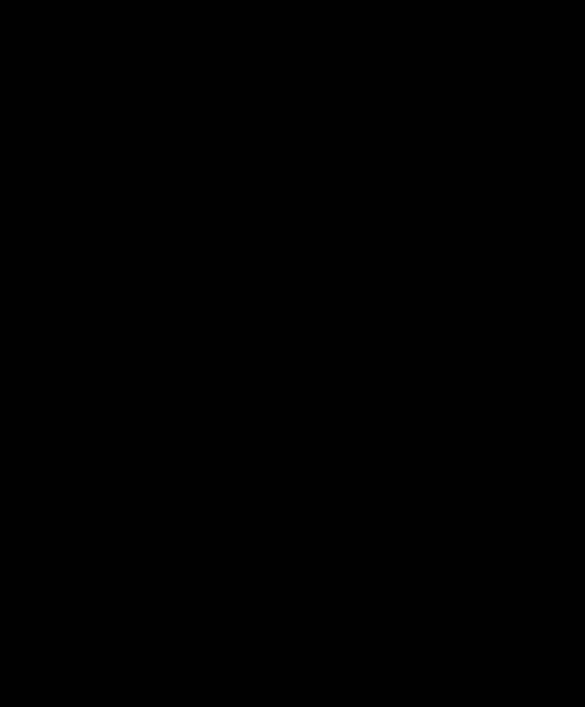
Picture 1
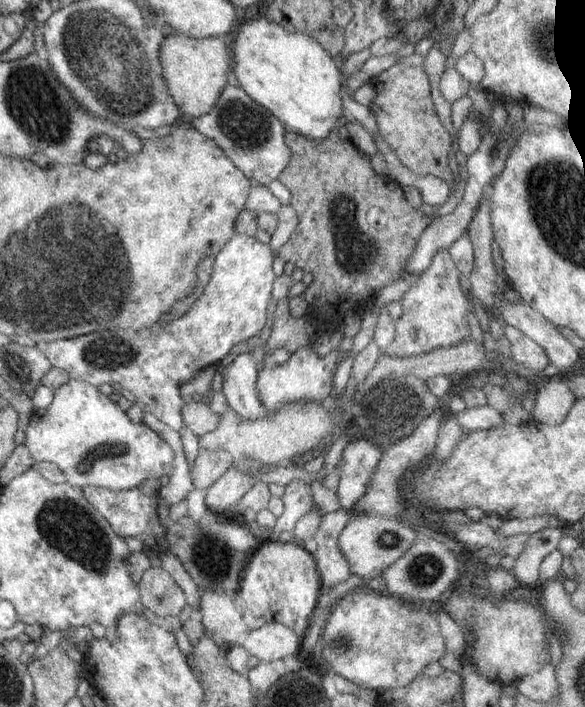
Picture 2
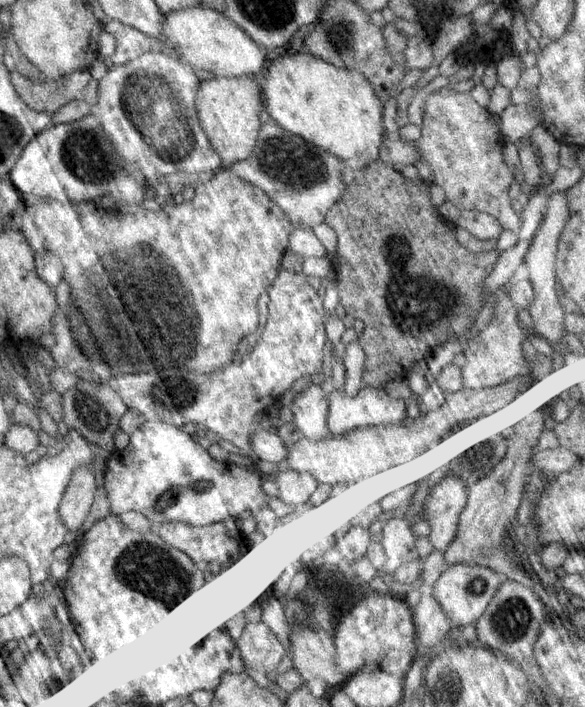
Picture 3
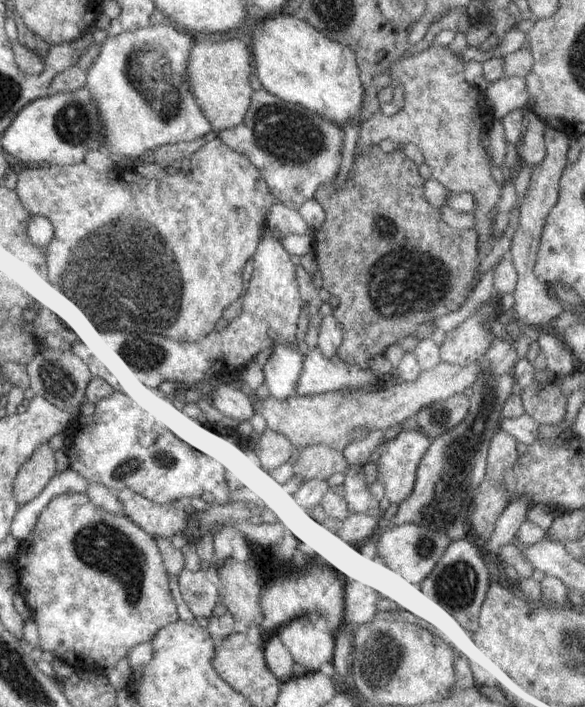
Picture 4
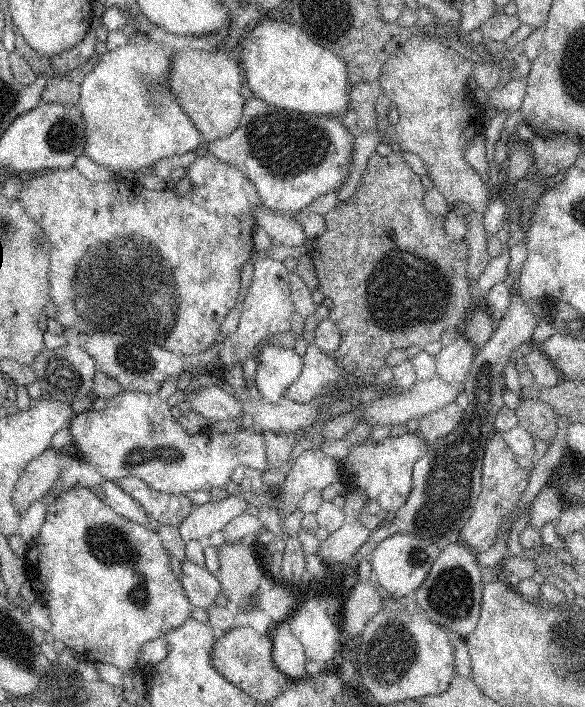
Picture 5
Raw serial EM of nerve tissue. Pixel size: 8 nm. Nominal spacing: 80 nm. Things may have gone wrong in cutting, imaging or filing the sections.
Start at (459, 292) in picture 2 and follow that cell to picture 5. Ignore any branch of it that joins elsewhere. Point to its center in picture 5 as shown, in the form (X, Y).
(453, 363)

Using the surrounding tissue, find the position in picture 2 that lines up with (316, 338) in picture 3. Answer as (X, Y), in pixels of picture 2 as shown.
(260, 299)

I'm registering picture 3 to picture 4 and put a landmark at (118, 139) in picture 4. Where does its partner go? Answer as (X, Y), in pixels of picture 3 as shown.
(127, 174)

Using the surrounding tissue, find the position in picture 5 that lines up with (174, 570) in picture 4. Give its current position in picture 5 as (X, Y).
(178, 566)

